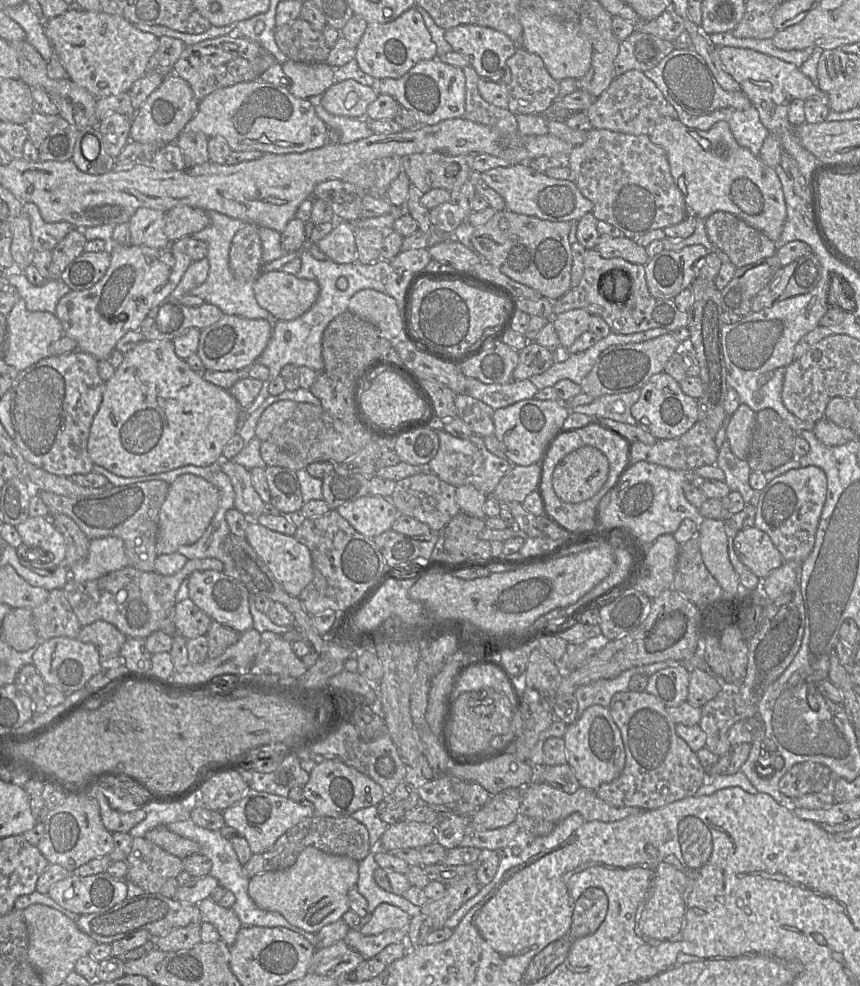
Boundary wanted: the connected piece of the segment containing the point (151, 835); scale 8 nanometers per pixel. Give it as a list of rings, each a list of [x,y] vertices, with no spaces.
[[[167,825],[153,828],[146,833],[144,838],[180,859],[200,854],[200,845],[197,842],[170,831]]]

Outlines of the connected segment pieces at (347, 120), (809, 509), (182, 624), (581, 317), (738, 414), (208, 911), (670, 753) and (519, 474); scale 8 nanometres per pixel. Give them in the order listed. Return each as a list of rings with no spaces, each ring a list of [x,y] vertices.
[[[322,94],[312,96],[308,100],[326,126],[339,132],[339,144],[348,144],[374,134],[369,126],[369,122],[365,118],[357,119],[347,116],[333,115],[325,110],[321,105]]]
[[[816,466],[791,469],[768,482],[761,492],[757,492],[754,498],[754,503],[750,503],[755,504],[757,507],[754,525],[769,535],[775,547],[781,553],[784,561],[796,561],[802,563],[812,552],[826,495],[826,474],[822,469]]]
[[[189,598],[177,602],[174,606],[172,623],[175,630],[187,640],[206,635],[212,622]]]
[[[573,309],[550,319],[559,338],[559,344],[566,349],[584,332],[589,331],[591,314],[583,309]]]
[[[740,404],[733,415],[730,416],[726,428],[726,440],[735,457],[746,460],[750,447],[756,413],[745,404]]]
[[[206,898],[197,903],[203,921],[209,922],[218,930],[221,940],[232,946],[243,926],[233,909],[224,908],[213,900]]]
[[[647,691],[618,692],[611,699],[609,711],[621,732],[625,766],[616,779],[595,790],[600,799],[614,807],[653,810],[695,795],[706,781],[706,770],[697,754],[676,734],[675,723],[658,698]]]
[[[536,463],[529,466],[512,465],[488,496],[494,496],[499,502],[522,503],[528,494],[536,491],[539,476],[540,469]]]

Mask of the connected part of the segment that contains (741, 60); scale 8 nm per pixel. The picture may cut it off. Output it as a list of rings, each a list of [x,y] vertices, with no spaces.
[[[724,46],[716,49],[724,70],[740,85],[770,132],[760,149],[760,159],[772,168],[780,165],[783,148],[777,134],[783,127],[795,127],[788,121],[790,104],[795,99],[806,100],[811,96],[819,96],[823,103],[827,103],[826,95],[792,63],[746,48]]]

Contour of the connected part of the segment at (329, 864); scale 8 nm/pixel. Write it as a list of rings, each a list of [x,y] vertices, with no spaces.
[[[307,846],[292,866],[250,878],[249,896],[260,909],[279,912],[292,925],[317,933],[324,925],[342,918],[350,909],[348,892],[356,887],[358,868],[359,861],[353,858]]]

